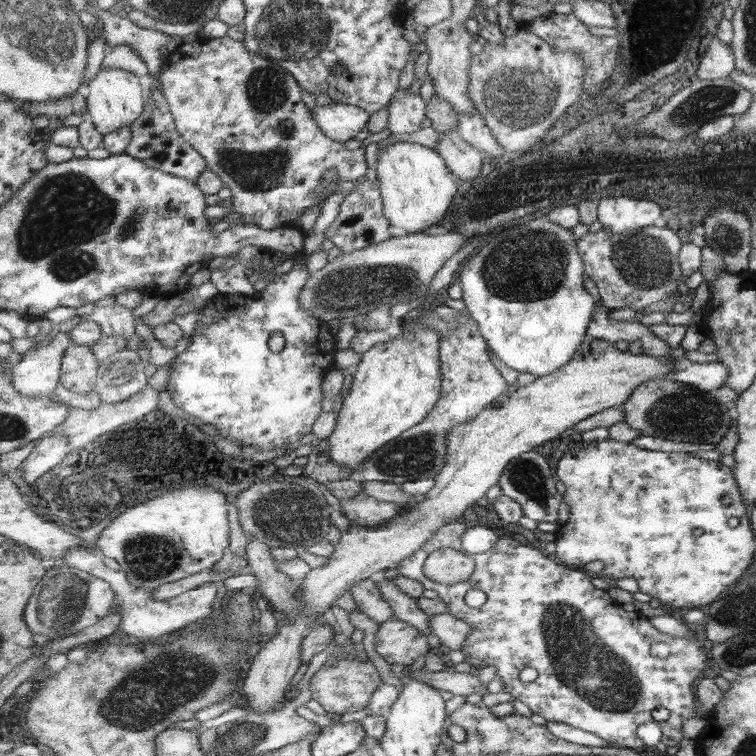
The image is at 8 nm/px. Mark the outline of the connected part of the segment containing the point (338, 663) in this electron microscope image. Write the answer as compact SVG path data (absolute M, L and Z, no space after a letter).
M329 656L310 678L309 688L313 695L312 699L317 701L329 714L343 715L367 708L373 692L381 685L383 685L383 680L377 672L377 666L370 661L361 662L359 659L339 659L339 657Z

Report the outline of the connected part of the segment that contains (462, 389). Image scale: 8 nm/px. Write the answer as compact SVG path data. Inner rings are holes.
M445 304L439 305L434 311L445 322L453 322L455 326L459 326L453 333L442 337L440 352L443 382L440 400L425 420L385 444L367 458L367 461L361 463L361 468L353 471L355 479L399 485L422 478L436 478L445 466L445 455L449 448L447 446L449 430L457 424L477 417L487 405L509 389L507 380L503 378L503 374L499 372L499 368L491 358L492 350L489 343L481 334L479 323L473 319L472 314L465 309L455 310Z

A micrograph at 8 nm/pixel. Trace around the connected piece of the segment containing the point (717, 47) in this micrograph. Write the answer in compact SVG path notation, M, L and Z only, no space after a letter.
M714 36L708 44L700 64L697 78L703 80L727 78L736 69L733 47Z

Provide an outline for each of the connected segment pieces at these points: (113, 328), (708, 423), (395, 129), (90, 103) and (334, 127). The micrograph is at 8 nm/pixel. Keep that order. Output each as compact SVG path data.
M113 303L113 306L101 306L89 316L92 321L99 323L107 334L113 334L113 336L117 334L117 336L123 336L127 339L136 333L136 317L133 309L116 303Z
M657 377L641 383L625 408L625 420L629 427L645 436L655 436L675 441L693 443L718 443L723 440L737 417L734 404L719 405L714 392L703 393L694 384L677 382L673 378Z
M399 89L393 100L388 104L387 127L391 133L415 132L421 127L419 124L427 118L427 101L417 92L409 89Z
M101 69L95 79L89 81L86 93L88 118L104 135L123 126L131 126L145 110L145 78L125 69Z
M333 100L325 106L315 105L312 110L317 124L325 130L329 138L337 142L347 142L355 138L367 126L371 116L370 112L359 106Z

